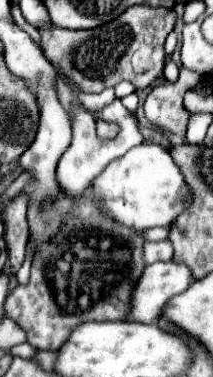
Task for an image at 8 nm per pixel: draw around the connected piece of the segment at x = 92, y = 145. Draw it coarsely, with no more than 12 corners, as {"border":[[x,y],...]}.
{"border":[[126,109],[124,131],[100,141],[88,111],[72,117],[72,145],[56,167],[66,197],[144,143]]}

